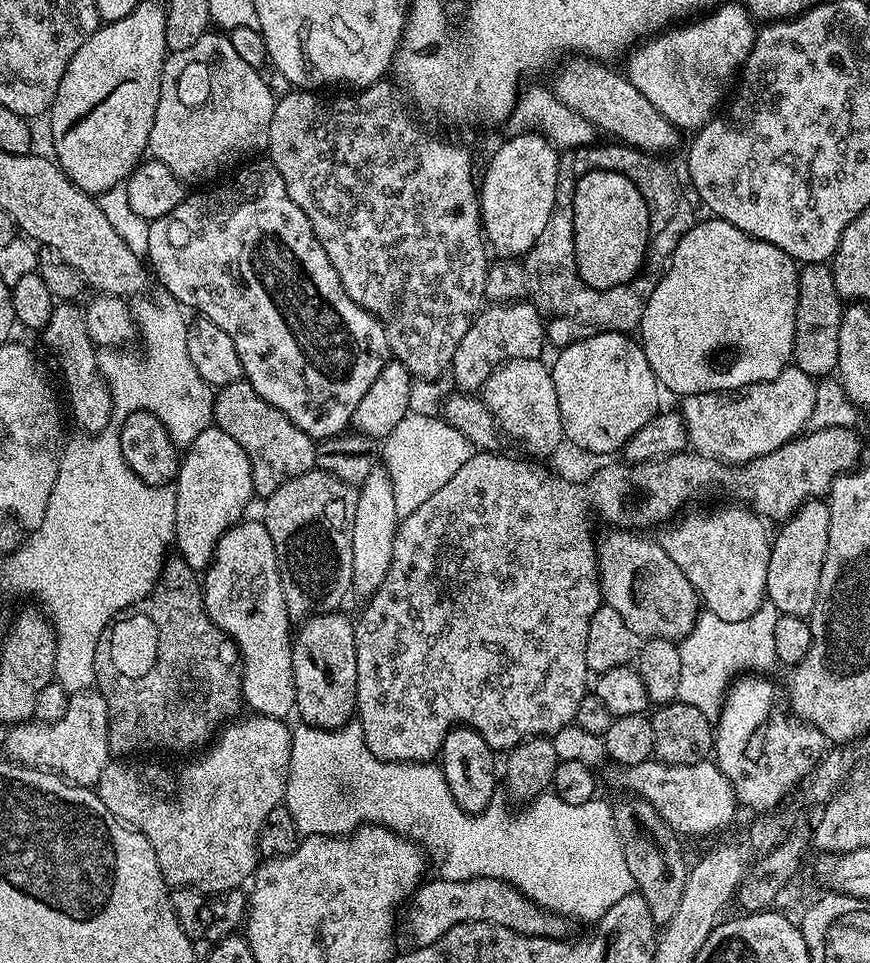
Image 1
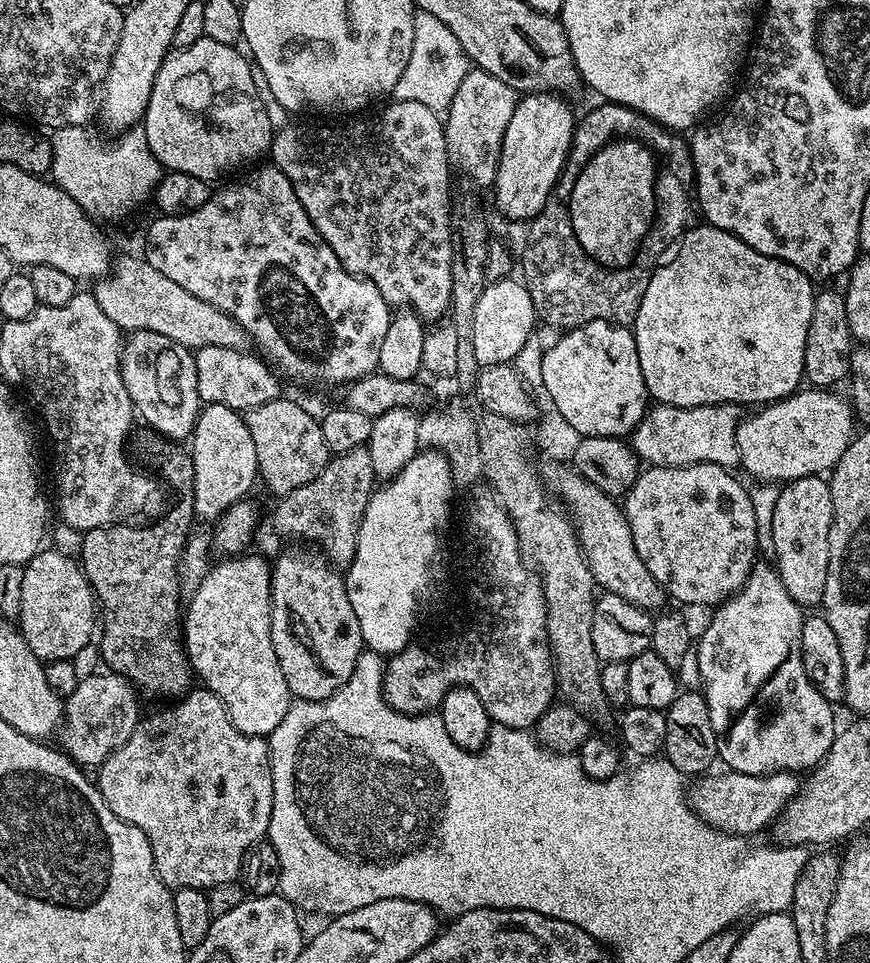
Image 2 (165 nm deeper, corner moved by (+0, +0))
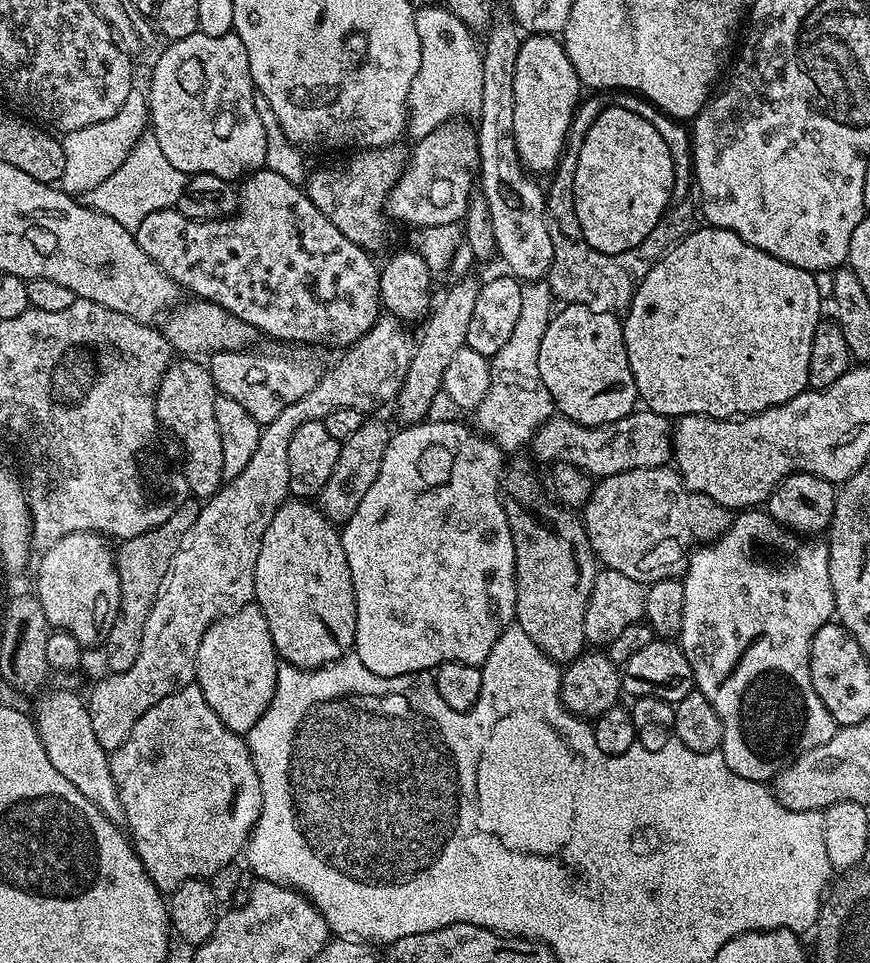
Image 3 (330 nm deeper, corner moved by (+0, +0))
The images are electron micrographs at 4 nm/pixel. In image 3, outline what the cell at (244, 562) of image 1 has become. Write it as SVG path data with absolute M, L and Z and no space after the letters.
M249 602L237 612L215 620L202 634L196 655L195 683L200 685L206 702L232 732L246 734L264 716L276 689L278 657L262 610Z

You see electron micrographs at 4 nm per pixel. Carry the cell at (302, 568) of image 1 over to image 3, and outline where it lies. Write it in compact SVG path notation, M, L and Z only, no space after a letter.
M368 418L362 426L358 426L358 434L341 443L338 462L334 462L334 470L330 470L330 478L326 478L326 486L322 486L322 490L318 493L318 507L327 520L331 520L337 526L343 526L352 517L354 510L358 510L362 498L366 498L366 490L374 486L374 478L378 478L378 470L382 470L382 458L388 449L389 439L390 431L388 432L387 426Z

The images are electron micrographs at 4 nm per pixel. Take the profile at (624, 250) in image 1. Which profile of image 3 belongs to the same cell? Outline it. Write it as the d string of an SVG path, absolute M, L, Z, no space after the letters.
M608 106L598 114L580 147L574 175L574 206L578 210L578 226L585 244L608 256L617 256L641 247L655 224L663 219L673 199L672 187L678 175L672 161L673 145L662 142L662 134L654 130L639 111L628 106Z

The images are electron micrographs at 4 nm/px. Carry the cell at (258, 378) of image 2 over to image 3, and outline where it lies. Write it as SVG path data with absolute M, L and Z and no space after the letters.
M257 350L242 352L213 352L206 367L212 373L212 381L219 395L234 398L246 414L250 414L261 426L269 424L290 402L298 402L316 385L318 372L312 368L303 368L284 356L263 356Z

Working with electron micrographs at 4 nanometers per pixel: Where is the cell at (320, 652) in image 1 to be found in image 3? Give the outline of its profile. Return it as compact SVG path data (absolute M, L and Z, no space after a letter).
M289 498L276 511L258 550L254 570L255 603L262 610L276 647L277 657L296 668L315 670L349 655L356 643L356 595L346 562L346 550L337 525L321 514L315 503Z

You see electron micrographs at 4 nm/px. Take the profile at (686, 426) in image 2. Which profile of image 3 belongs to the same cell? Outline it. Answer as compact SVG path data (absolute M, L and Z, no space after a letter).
M634 410L620 420L599 424L597 428L587 428L586 425L575 424L567 418L553 418L543 424L531 441L531 455L537 461L552 460L551 462L572 464L592 478L613 476L639 468L665 467L674 448L669 417L659 416L651 410L640 411Z

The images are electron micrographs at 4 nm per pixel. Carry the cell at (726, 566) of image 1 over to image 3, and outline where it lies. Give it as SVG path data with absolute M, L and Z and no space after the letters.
M665 466L639 468L603 477L593 487L591 496L582 507L582 523L588 535L588 545L603 567L618 570L626 574L626 578L634 578L639 584L647 586L671 576L683 577L688 567L690 549L719 538L729 526L730 512L714 498L689 490L679 471L675 467Z

